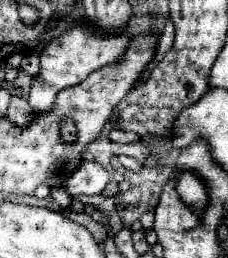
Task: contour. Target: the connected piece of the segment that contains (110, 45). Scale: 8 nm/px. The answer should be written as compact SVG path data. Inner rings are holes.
M79 23L65 31L59 39L51 41L43 53L41 53L41 71L39 77L33 79L31 93L29 93L29 105L35 113L47 113L53 109L55 97L61 89L73 87L81 83L89 73L101 69L107 63L115 63L127 49L129 37L125 33L121 35L99 35L95 29L87 27L85 23Z

